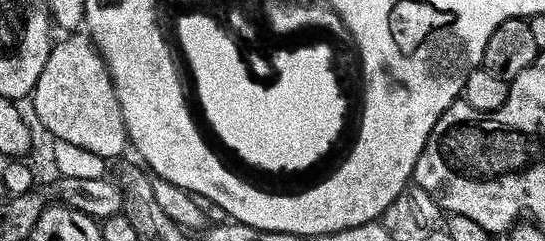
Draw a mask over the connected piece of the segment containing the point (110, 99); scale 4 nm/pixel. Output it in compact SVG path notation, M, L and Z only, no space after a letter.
M79 32L70 35L71 42L56 41L49 52L49 60L41 72L33 91L35 114L39 122L52 134L52 139L68 142L77 148L85 148L105 160L115 158L123 149L128 149L129 139L125 120L121 116L121 104L117 100L115 85L111 82L111 73L103 61L102 54L95 49L94 42L85 40Z

